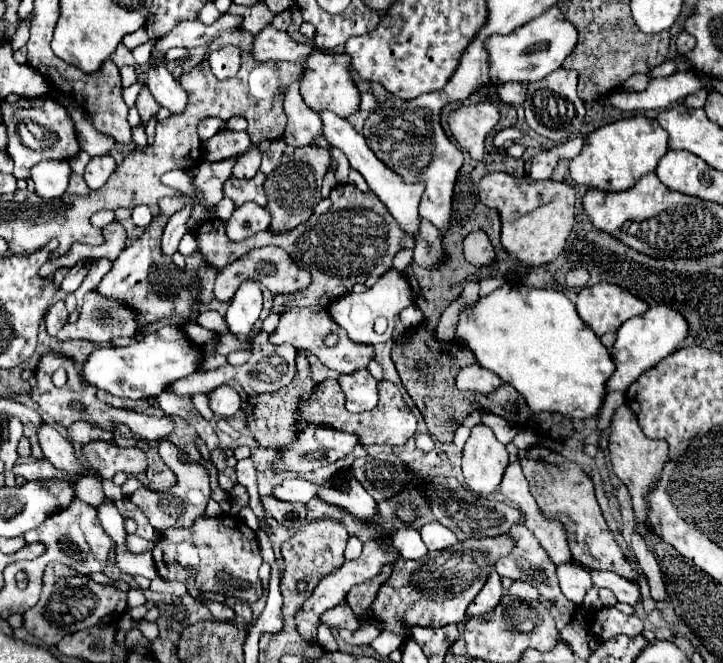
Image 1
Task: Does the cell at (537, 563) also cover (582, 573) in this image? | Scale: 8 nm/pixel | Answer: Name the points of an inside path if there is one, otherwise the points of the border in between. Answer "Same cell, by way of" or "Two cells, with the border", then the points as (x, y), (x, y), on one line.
Two cells, with the border (557, 567), (557, 577), (559, 580), (560, 590), (562, 591), (562, 594), (571, 603), (576, 604), (576, 606), (581, 606)

